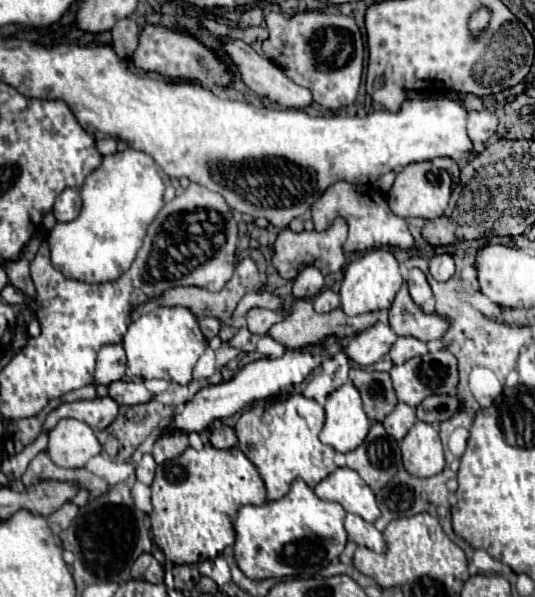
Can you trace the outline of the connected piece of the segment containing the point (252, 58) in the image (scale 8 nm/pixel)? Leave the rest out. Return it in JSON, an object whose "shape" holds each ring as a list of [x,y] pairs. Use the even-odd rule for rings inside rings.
{"shape":[[[219,38],[219,44],[223,46],[225,54],[229,56],[231,64],[237,68],[241,80],[245,86],[249,86],[253,92],[267,96],[269,100],[277,102],[283,108],[303,108],[307,104],[311,104],[311,92],[303,86],[297,86],[291,78],[287,78],[275,64],[271,64],[265,56],[257,54],[249,44],[245,44],[243,40],[233,40],[233,38]]]}

